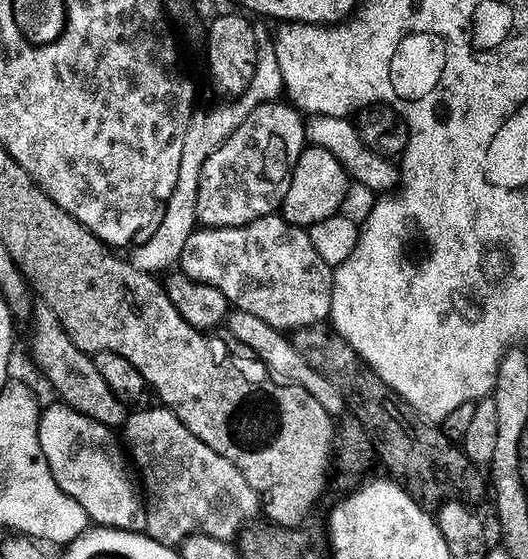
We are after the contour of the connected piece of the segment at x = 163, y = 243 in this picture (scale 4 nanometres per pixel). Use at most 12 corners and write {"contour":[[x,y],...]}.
{"contour":[[250,97],[200,109],[163,221],[130,265],[159,276],[182,259],[199,222],[205,164],[249,120]]}

